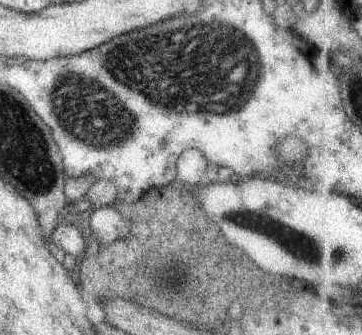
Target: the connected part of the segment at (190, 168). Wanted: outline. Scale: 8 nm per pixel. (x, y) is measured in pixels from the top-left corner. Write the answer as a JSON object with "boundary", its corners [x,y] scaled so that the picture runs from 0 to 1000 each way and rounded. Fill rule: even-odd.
{"boundary":[[[517,442],[486,481],[486,552],[528,558],[569,540],[575,475],[544,442]]]}

